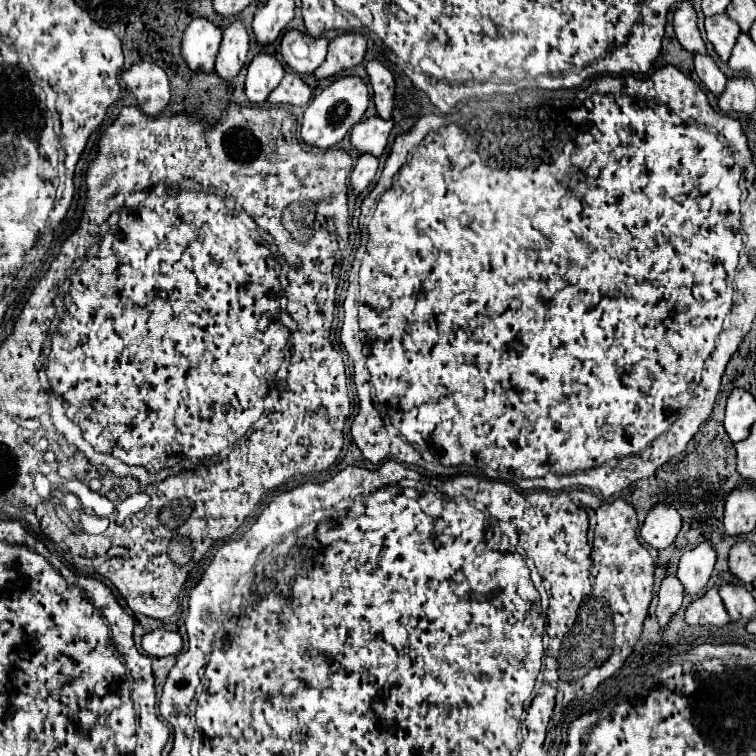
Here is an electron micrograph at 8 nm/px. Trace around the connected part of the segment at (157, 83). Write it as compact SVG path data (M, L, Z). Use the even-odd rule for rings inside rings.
M133 64L129 70L121 72L121 80L135 94L139 108L157 116L169 102L169 80L167 74L157 64Z

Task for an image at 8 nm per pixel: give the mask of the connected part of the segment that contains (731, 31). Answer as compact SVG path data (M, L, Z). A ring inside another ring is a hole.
M725 12L721 16L707 16L705 18L707 40L713 44L715 52L719 54L719 58L723 62L729 60L739 32L741 30L737 28L735 20L729 20L729 16L725 16Z

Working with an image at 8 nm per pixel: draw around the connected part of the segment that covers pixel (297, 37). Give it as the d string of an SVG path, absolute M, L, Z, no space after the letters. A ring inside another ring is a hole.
M291 28L283 36L281 54L291 70L301 76L307 76L325 60L327 44L329 40L325 36L313 38L307 32Z

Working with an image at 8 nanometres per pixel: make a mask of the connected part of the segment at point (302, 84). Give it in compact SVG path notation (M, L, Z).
M287 72L279 82L279 86L269 94L271 104L285 102L293 106L307 106L309 98L311 98L311 86L293 72Z

